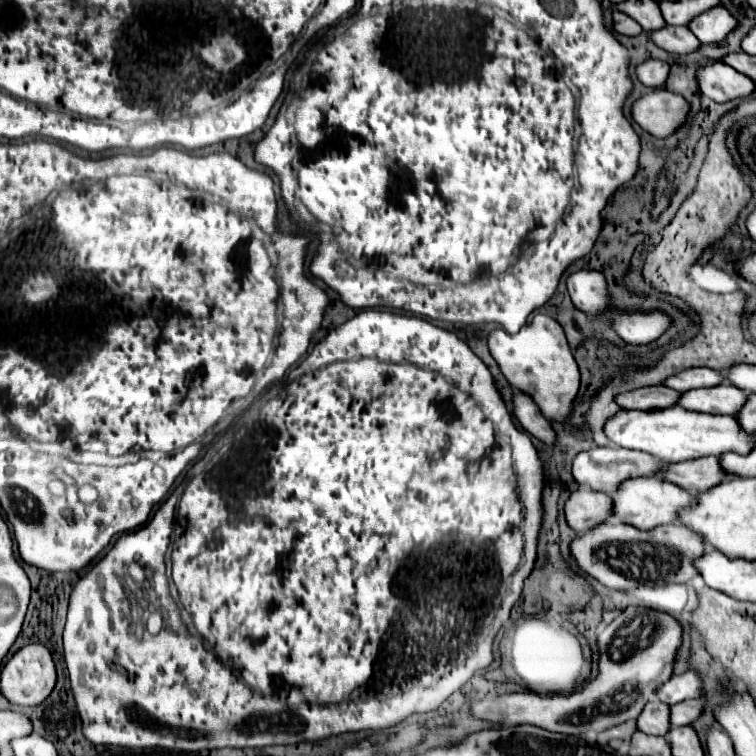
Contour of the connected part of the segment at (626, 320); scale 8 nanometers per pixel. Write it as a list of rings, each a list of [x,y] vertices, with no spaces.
[[[658,311],[648,315],[614,315],[614,331],[630,345],[648,345],[668,327],[670,319]]]

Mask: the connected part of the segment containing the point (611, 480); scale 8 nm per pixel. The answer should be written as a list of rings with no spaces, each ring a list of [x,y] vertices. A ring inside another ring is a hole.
[[[592,447],[588,451],[580,451],[572,459],[572,477],[580,487],[602,491],[602,493],[612,493],[616,485],[620,485],[622,479],[636,477],[636,475],[654,475],[660,467],[660,461],[648,453],[642,451],[632,451],[632,449],[622,449],[622,447]]]

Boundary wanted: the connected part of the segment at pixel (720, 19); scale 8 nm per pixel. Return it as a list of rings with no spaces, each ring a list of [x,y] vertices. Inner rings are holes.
[[[716,5],[712,9],[706,9],[700,13],[694,21],[698,21],[698,27],[690,25],[690,31],[702,41],[702,43],[722,43],[726,35],[736,27],[736,19],[724,9],[722,5]]]

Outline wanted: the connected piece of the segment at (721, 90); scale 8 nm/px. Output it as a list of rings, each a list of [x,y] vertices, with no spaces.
[[[720,61],[700,65],[698,67],[698,87],[700,93],[716,103],[724,103],[728,99],[742,99],[754,91],[754,81],[724,65]]]

